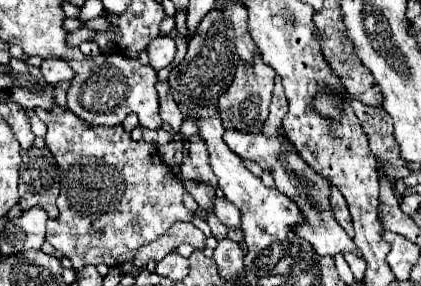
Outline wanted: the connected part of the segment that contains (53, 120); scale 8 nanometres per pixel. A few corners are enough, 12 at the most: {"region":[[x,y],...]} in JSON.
{"region":[[36,108],[62,172],[46,240],[109,267],[178,220],[154,144]]}

